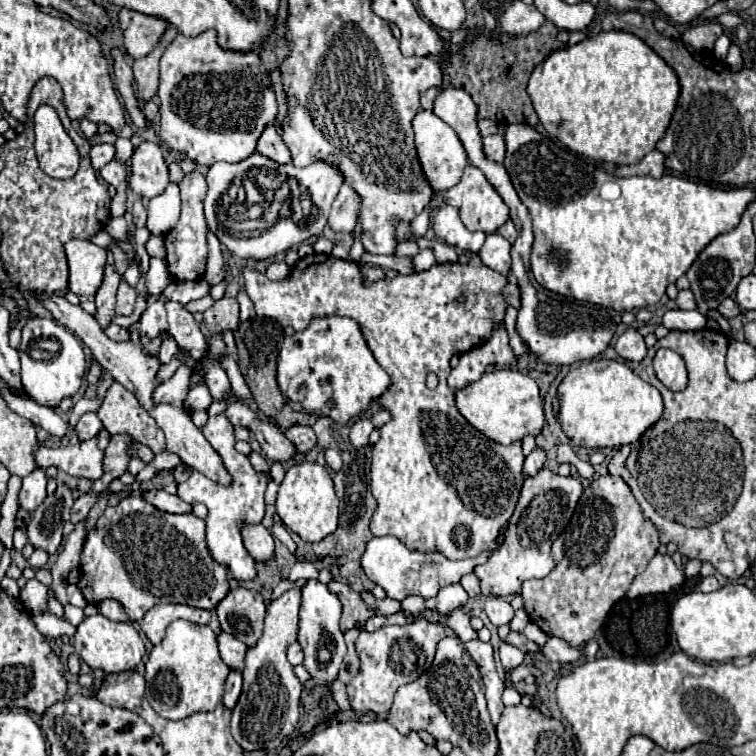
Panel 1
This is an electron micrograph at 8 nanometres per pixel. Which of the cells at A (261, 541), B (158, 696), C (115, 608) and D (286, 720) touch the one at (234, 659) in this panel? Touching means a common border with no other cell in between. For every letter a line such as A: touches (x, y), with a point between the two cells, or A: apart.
A: apart
B: touches (219, 653)
C: apart
D: touches (243, 659)

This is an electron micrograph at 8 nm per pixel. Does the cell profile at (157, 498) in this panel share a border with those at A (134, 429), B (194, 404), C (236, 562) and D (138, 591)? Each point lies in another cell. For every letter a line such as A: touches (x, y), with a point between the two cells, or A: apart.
A: apart
B: apart
C: touches (184, 500)
D: touches (163, 510)

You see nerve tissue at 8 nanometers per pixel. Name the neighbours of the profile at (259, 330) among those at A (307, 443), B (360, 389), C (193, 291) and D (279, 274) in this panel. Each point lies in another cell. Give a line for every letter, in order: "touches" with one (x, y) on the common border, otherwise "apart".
A: touches (296, 423)
B: touches (279, 387)
C: apart
D: apart

